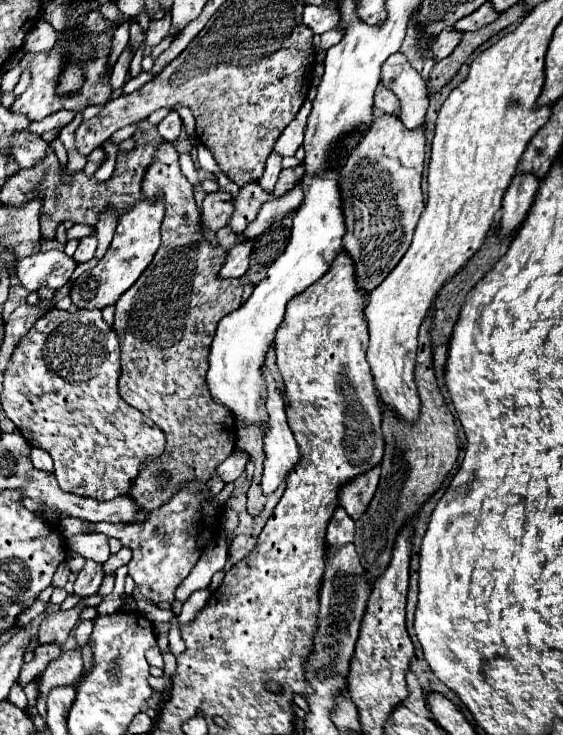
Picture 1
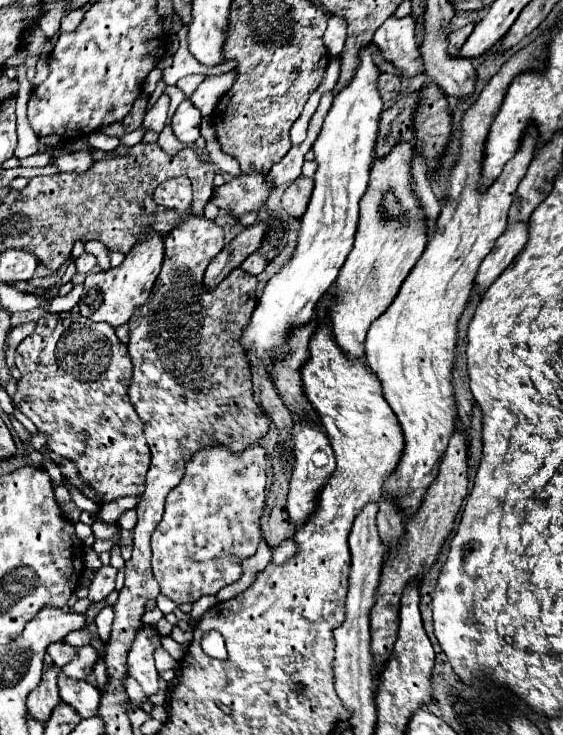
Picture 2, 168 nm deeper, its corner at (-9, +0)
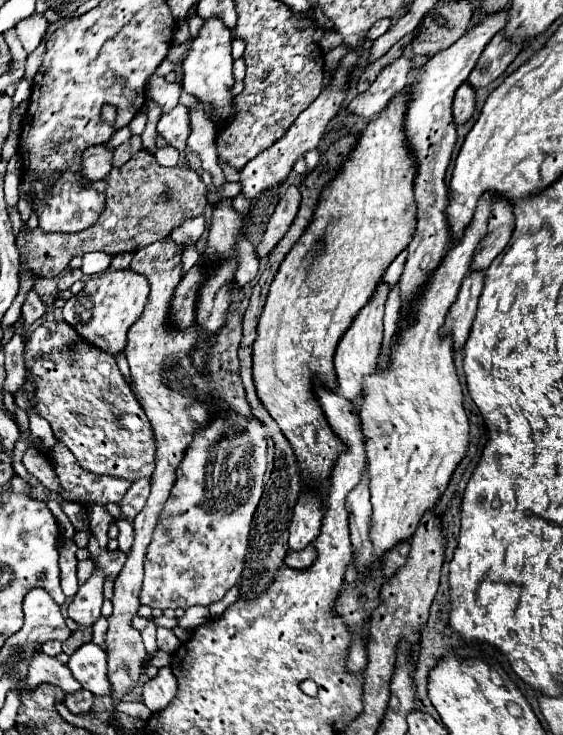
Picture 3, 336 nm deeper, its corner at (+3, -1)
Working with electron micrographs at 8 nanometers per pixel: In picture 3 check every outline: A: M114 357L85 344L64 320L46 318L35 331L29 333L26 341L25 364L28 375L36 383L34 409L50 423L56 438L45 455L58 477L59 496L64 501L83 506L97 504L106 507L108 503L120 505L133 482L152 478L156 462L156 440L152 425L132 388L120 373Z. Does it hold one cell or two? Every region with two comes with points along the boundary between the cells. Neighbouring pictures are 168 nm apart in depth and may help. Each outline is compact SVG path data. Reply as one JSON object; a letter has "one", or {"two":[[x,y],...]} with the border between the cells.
{"A":{"two":[[56,439],[63,442],[84,469],[96,474],[108,474],[126,478],[132,482]]}}

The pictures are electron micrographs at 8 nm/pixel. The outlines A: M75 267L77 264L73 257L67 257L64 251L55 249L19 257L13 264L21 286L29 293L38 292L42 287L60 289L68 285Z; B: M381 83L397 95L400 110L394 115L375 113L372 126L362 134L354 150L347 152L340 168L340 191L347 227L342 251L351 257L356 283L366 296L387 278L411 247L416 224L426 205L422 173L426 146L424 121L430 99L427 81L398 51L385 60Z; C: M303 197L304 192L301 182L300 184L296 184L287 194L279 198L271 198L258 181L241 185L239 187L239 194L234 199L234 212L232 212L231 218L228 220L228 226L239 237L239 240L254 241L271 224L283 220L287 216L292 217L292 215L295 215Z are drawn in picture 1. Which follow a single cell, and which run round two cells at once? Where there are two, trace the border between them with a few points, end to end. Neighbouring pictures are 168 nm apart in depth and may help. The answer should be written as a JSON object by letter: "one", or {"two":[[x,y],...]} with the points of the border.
{"A":"one","B":{"two":[[397,114],[408,129],[415,129],[419,126],[423,127]]},"C":{"two":[[270,197],[242,230],[239,237]]}}

